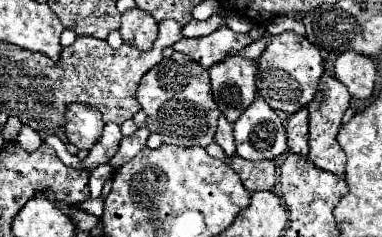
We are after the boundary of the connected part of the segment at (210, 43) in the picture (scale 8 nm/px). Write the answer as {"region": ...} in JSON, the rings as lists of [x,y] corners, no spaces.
{"region":[[[226,23],[220,25],[212,35],[208,37],[184,38],[176,42],[172,47],[196,59],[202,63],[204,69],[212,67],[220,59],[224,59],[228,53],[238,53],[242,47],[252,43],[248,35],[234,33]]]}

